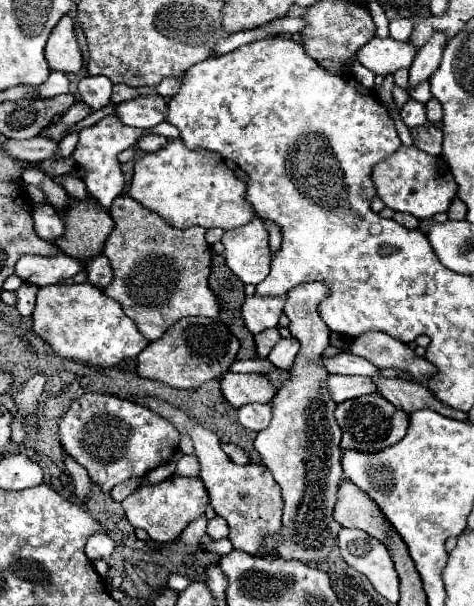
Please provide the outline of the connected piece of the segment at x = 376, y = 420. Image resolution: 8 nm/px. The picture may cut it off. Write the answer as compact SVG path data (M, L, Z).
M366 394L360 398L340 402L334 410L334 418L342 430L340 446L354 448L354 450L366 450L366 452L374 452L374 450L400 442L404 438L404 432L408 426L408 414L402 412L400 408L392 406L380 394Z

